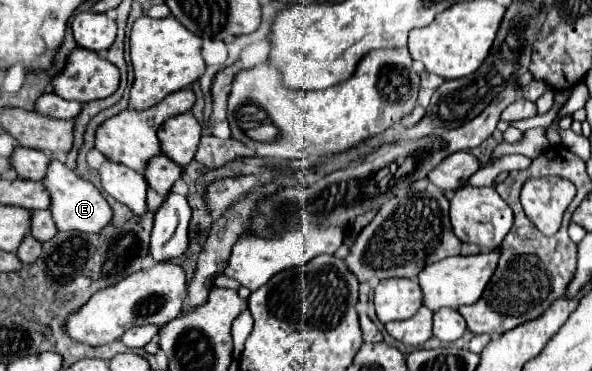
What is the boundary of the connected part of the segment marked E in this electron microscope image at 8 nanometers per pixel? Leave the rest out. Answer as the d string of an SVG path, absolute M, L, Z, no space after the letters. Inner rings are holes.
M51 160L43 184L51 194L51 208L49 210L51 210L53 220L61 232L79 230L79 232L87 232L87 234L97 234L99 230L103 230L111 222L113 210L107 204L107 200L103 198L103 194L91 182L83 180L73 170L69 170L65 164Z

